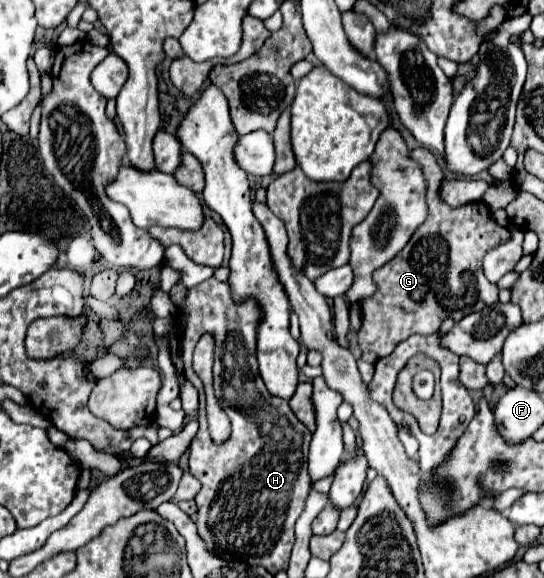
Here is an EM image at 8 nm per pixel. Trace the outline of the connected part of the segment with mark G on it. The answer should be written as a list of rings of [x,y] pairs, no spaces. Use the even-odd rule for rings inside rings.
[[[416,148],[410,156],[422,166],[428,184],[428,216],[416,228],[408,246],[374,272],[378,292],[362,302],[364,320],[358,332],[358,344],[364,352],[372,350],[378,356],[392,354],[392,350],[412,334],[436,334],[446,318],[458,322],[466,314],[482,310],[486,306],[484,302],[496,302],[498,286],[486,280],[482,258],[488,250],[510,238],[508,228],[494,222],[492,212],[484,202],[450,208],[440,200],[434,182],[442,182],[444,174],[428,148]]]

